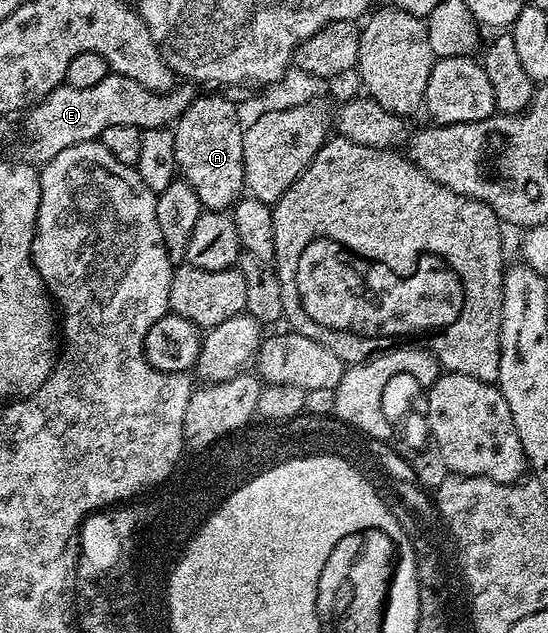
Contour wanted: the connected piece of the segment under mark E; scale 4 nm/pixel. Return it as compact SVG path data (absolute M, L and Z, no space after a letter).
M112 72L91 88L75 88L68 84L56 86L24 115L25 130L30 134L28 157L37 164L47 163L59 156L63 148L100 139L101 133L115 124L131 124L142 132L172 127L192 104L195 97L192 89L192 85L177 84L172 90L160 94L143 88L143 84L127 76Z

